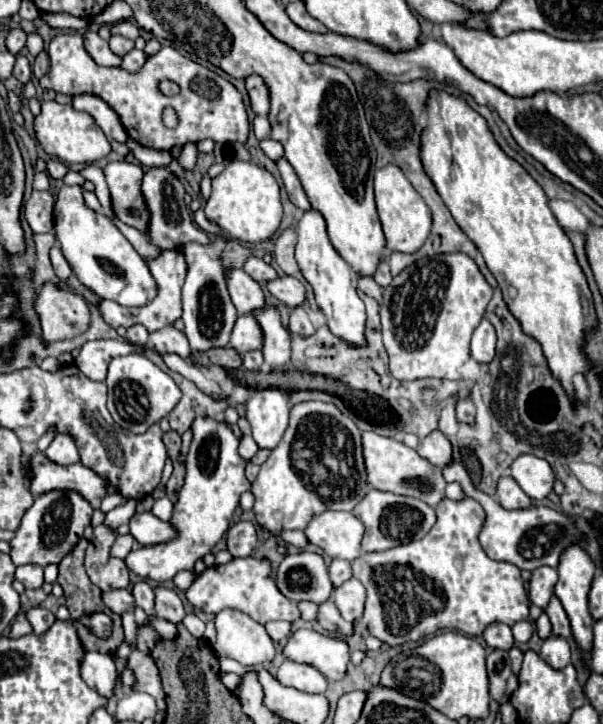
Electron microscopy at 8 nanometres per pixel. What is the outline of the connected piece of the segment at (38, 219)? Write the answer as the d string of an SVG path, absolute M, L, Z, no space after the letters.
M34 190L30 200L26 202L26 220L30 228L36 232L52 232L52 208L54 208L54 198L48 190L40 192Z

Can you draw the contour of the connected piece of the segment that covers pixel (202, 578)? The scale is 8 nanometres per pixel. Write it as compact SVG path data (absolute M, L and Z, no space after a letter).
M246 556L246 558L232 558L224 566L208 566L186 590L186 598L194 608L200 608L208 614L216 614L222 608L236 608L260 624L266 624L270 620L294 622L300 618L296 602L292 602L278 590L276 578L272 574L272 562L268 558Z

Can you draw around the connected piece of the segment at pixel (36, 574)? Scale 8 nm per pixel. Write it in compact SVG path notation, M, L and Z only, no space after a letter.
M18 566L16 568L16 580L24 584L24 588L40 588L44 584L44 568L42 566Z

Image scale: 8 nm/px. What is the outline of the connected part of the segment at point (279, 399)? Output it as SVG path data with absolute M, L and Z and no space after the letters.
M278 388L256 390L246 402L246 420L252 428L252 438L258 448L274 450L288 428L290 402Z

